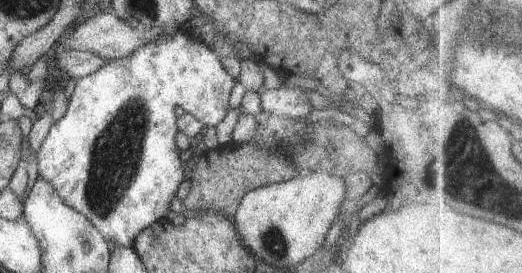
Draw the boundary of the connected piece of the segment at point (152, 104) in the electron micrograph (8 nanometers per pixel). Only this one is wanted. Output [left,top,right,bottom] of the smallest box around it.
[35,29,237,248]

